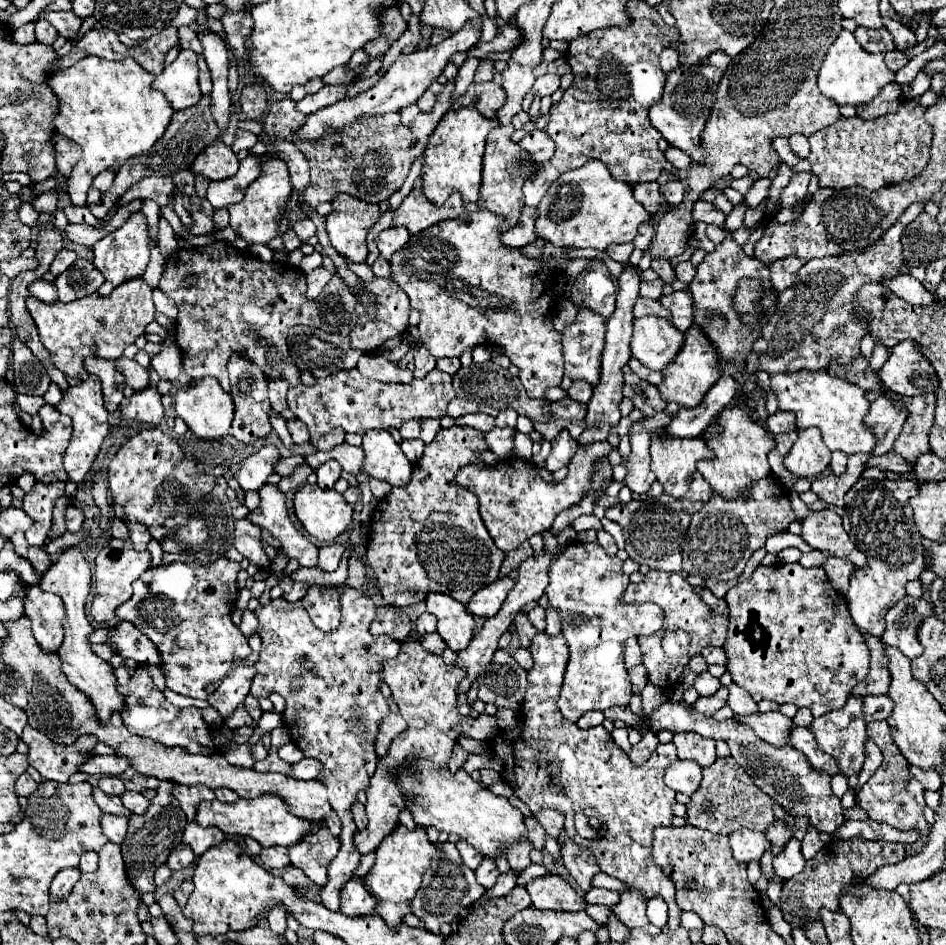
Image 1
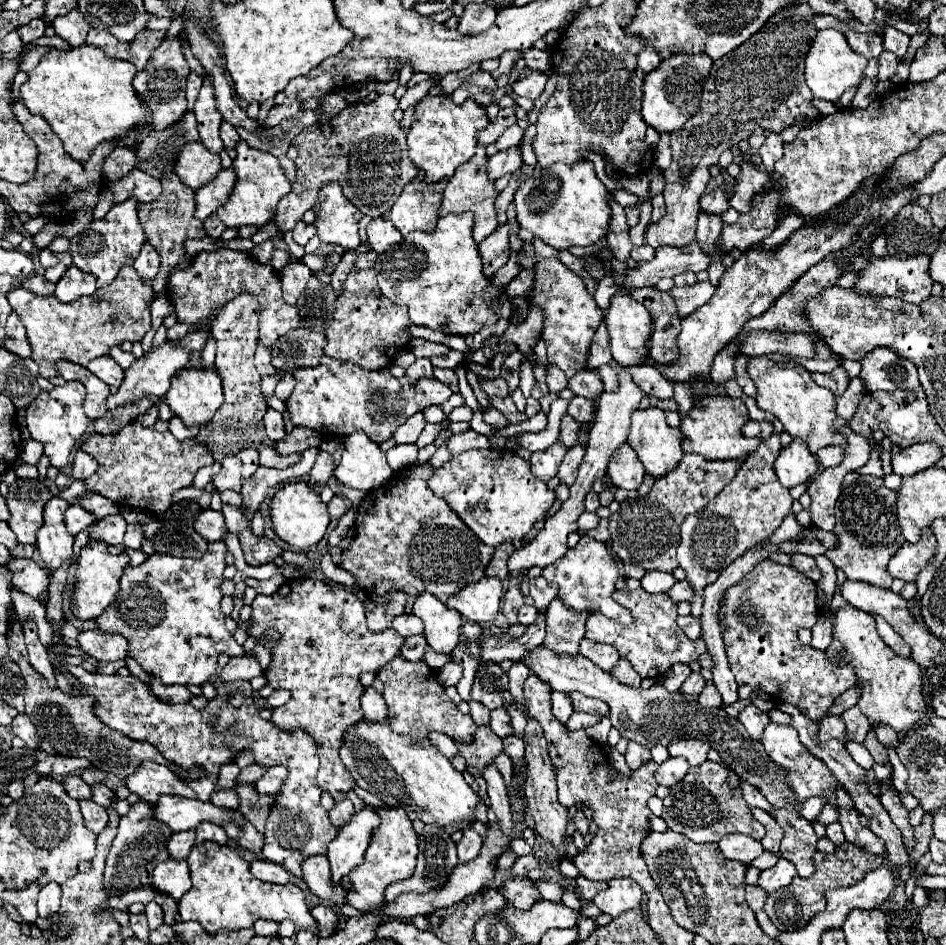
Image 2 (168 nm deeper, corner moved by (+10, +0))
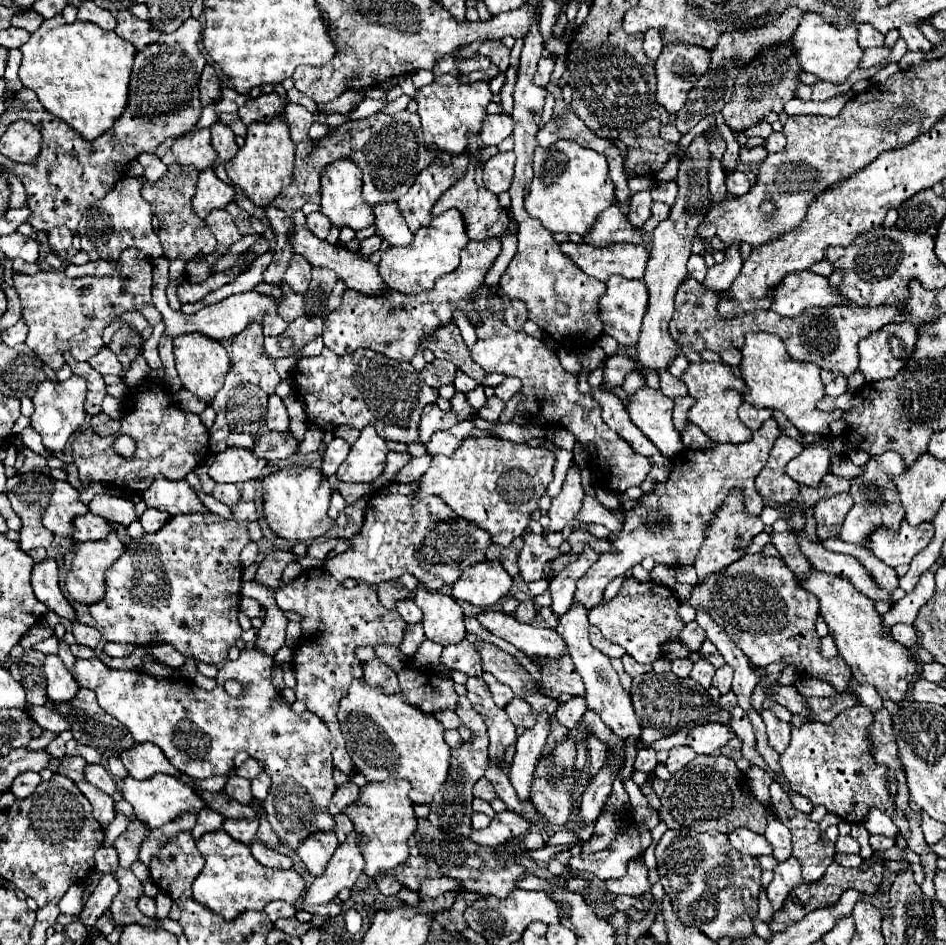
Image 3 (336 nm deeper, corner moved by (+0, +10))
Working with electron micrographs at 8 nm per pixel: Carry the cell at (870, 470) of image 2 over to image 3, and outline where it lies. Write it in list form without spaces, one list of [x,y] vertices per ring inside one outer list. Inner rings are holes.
[[[835,455],[831,461],[831,473],[839,477],[854,479],[861,475],[862,468],[851,463],[846,456]]]

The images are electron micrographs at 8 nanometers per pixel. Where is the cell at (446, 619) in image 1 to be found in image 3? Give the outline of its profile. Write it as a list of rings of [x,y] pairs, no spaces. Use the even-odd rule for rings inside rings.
[[[417,589],[413,601],[423,611],[421,623],[427,639],[439,645],[451,645],[463,641],[467,633],[463,623],[463,609],[453,597],[427,589]]]

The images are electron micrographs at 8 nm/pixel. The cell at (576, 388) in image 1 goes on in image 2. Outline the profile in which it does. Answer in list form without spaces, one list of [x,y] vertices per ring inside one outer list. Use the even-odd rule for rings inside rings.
[[[589,369],[587,371],[579,371],[575,377],[569,379],[567,385],[575,395],[585,397],[585,399],[597,399],[603,393],[603,381],[599,375],[593,375]]]

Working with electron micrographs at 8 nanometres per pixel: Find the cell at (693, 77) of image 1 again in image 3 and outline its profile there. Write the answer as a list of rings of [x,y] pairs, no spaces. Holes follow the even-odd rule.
[[[673,43],[665,45],[655,61],[657,71],[657,101],[669,111],[677,113],[687,99],[687,93],[707,73],[709,51],[697,45]]]

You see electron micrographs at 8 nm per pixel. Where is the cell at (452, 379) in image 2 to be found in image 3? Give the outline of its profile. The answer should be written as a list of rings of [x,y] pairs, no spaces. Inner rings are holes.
[[[457,371],[455,381],[453,381],[453,387],[455,387],[455,391],[459,391],[459,393],[469,393],[469,391],[473,391],[473,389],[477,387],[477,383],[471,381],[471,377],[467,377],[467,375],[463,375],[463,373]]]

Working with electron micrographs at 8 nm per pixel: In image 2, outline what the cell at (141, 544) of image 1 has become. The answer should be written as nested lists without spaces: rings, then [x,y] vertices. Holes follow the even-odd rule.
[[[117,513],[117,515],[107,515],[107,517],[103,517],[101,521],[93,523],[89,537],[119,547],[119,545],[123,545],[125,527],[127,527],[127,525],[125,525],[125,519],[123,519],[121,513]]]

